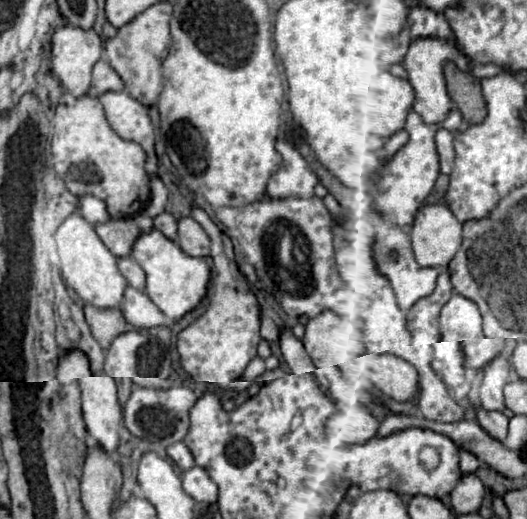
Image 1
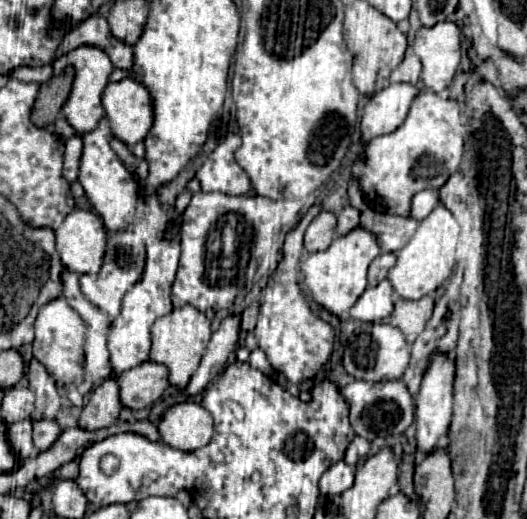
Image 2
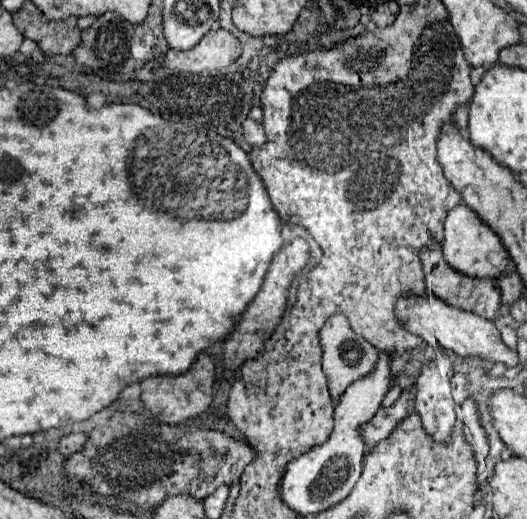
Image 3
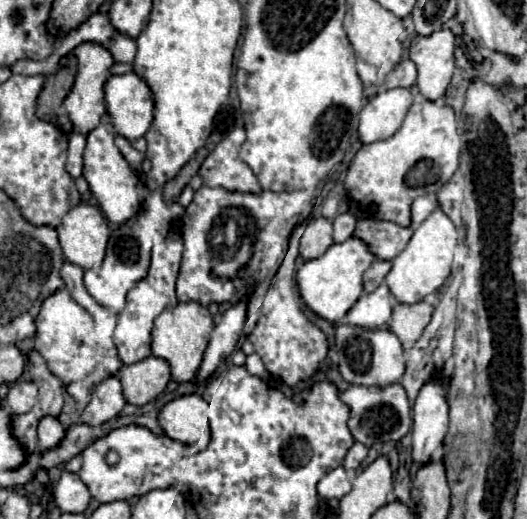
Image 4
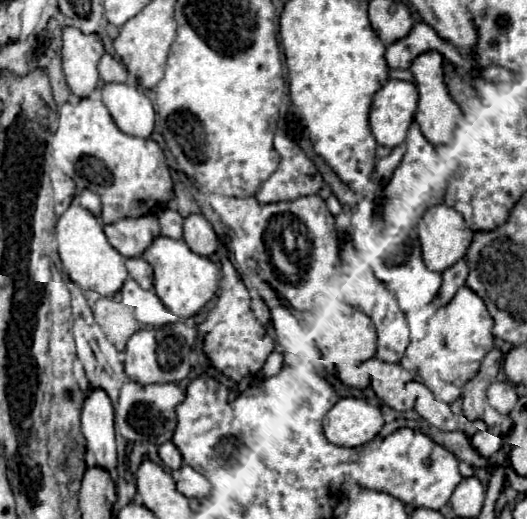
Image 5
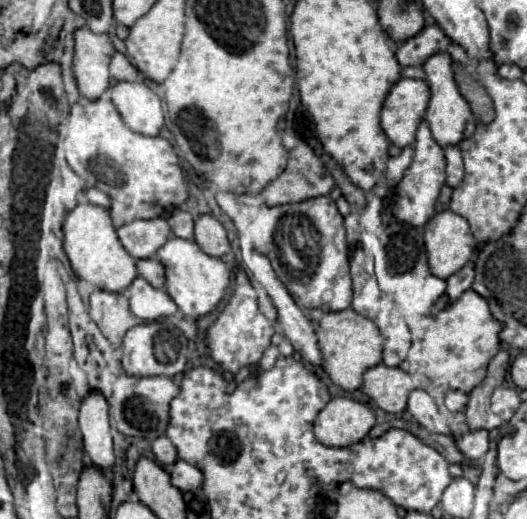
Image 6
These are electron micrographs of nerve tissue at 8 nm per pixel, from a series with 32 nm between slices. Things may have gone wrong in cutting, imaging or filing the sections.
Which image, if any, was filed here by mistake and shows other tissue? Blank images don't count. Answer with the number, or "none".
3

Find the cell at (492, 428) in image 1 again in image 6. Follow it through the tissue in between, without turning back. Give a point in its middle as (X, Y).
(475, 444)

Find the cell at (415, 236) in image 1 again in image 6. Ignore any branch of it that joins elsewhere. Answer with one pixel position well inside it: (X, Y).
(449, 242)

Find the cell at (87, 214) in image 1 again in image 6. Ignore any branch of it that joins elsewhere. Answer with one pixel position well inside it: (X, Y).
(95, 196)

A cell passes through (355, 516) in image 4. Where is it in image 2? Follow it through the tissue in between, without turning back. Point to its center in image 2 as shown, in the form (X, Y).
(374, 479)

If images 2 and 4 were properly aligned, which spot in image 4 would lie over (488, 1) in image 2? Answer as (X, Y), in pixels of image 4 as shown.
(485, 7)

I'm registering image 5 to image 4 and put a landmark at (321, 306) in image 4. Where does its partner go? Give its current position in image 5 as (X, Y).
(192, 301)

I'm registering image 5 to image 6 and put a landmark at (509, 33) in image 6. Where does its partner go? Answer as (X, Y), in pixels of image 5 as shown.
(499, 34)

